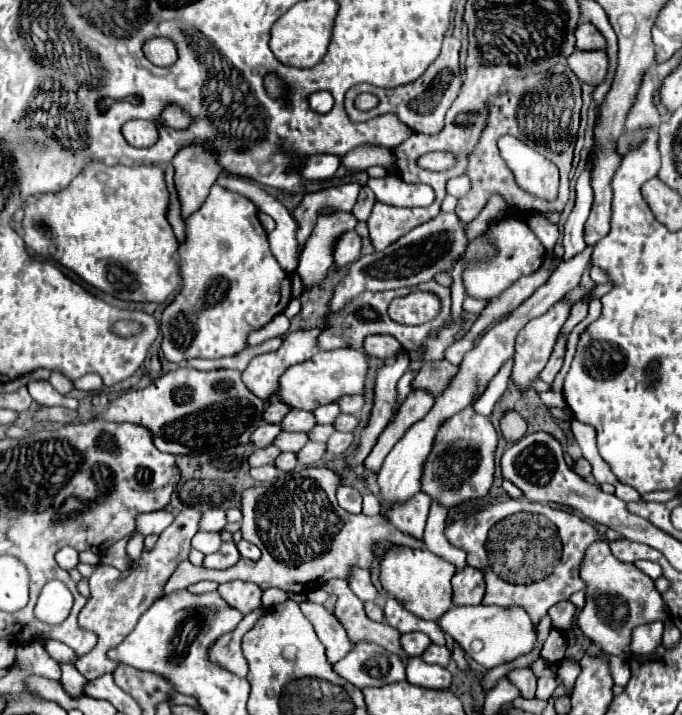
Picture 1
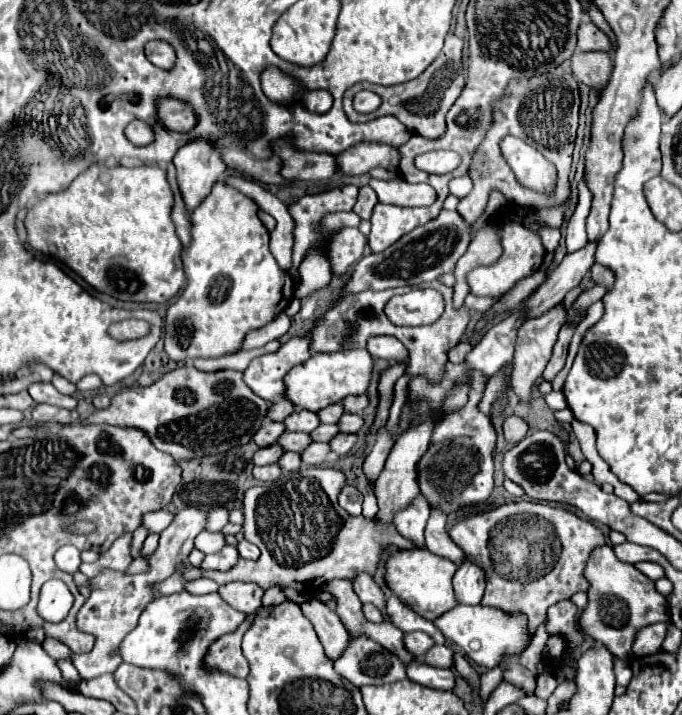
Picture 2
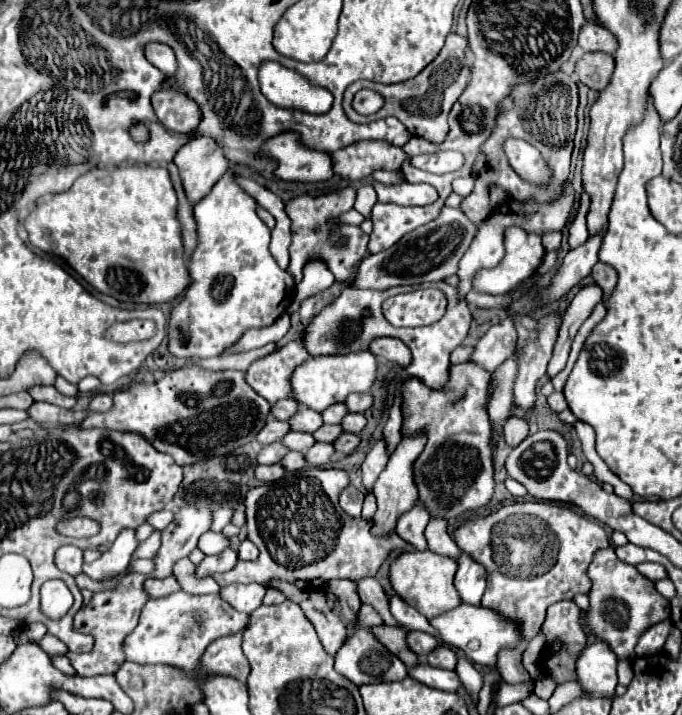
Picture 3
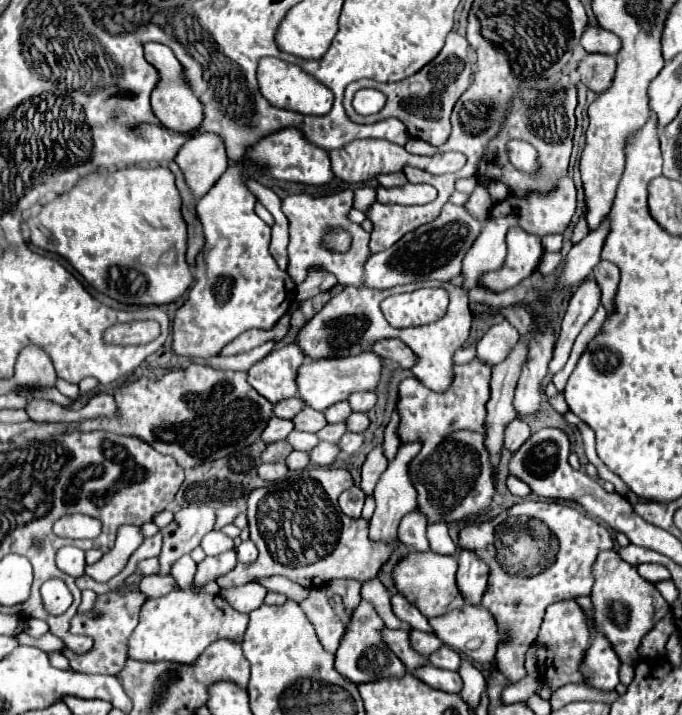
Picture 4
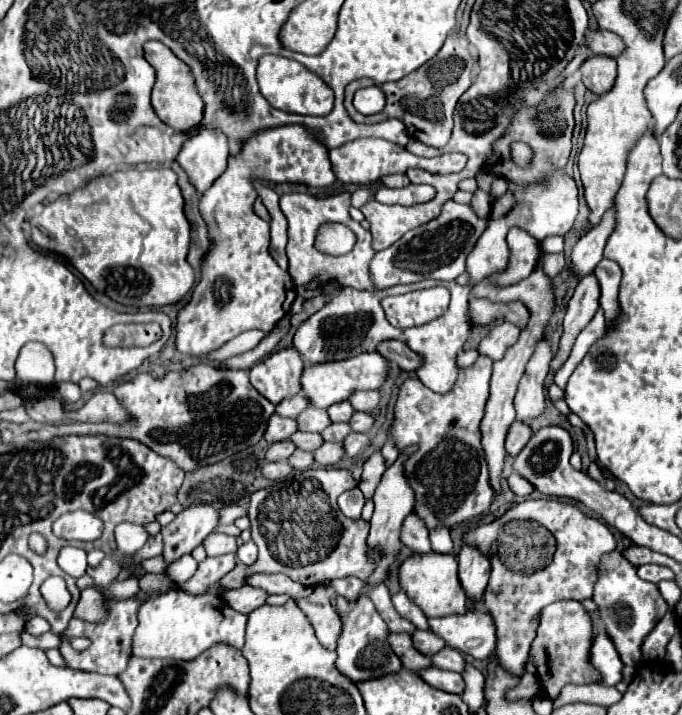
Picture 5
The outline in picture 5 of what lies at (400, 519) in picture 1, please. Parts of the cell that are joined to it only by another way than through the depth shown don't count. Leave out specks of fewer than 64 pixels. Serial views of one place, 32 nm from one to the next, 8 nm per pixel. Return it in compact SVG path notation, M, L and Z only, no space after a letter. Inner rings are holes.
M414 512L404 518L400 540L414 552L430 552L428 528L424 528L424 520L420 520L420 516L416 516Z

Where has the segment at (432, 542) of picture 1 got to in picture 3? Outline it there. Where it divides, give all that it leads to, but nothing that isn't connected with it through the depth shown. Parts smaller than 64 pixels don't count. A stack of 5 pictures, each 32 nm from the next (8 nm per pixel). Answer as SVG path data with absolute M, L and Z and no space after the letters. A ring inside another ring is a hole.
M432 516L428 526L426 526L426 540L428 540L428 550L440 556L448 556L452 560L458 560L462 550L456 546L456 542L450 538L446 530L446 520L440 516Z

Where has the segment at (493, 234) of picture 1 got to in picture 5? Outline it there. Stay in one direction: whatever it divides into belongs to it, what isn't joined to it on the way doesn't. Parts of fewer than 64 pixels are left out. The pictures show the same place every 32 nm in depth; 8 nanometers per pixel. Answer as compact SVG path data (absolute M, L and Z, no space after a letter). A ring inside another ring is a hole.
M512 228L508 232L508 248L508 268L504 272L496 272L496 276L486 278L492 280L492 284L516 284L516 280L524 280L524 276L536 268L542 252L540 242L534 236L528 236L528 232L522 228Z

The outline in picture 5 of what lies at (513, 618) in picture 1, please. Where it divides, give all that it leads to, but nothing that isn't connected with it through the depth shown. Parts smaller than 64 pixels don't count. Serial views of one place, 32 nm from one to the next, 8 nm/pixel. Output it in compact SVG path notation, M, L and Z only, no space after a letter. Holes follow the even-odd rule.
M470 608L464 614L428 618L428 624L448 646L476 660L488 660L496 650L496 626L486 610Z

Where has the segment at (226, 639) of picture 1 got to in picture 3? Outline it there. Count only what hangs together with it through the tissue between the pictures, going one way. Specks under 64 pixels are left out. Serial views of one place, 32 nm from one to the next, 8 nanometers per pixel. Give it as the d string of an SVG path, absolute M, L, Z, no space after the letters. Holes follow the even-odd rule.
M242 632L212 642L200 660L200 672L204 676L224 674L246 682L250 674L250 666L242 654L240 644L242 644Z

